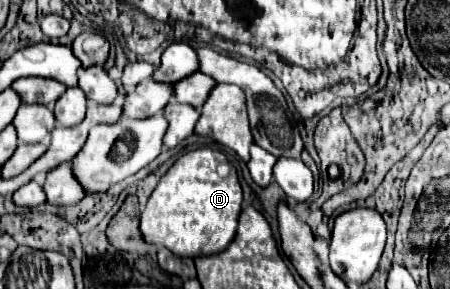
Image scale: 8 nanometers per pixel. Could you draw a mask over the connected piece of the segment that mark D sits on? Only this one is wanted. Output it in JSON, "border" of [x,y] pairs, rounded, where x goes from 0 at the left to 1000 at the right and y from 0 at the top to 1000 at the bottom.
{"border":[[[433,516],[398,543],[358,612],[313,737],[313,806],[327,841],[353,841],[398,889],[491,875],[522,820],[540,661],[522,578],[491,522]]]}

